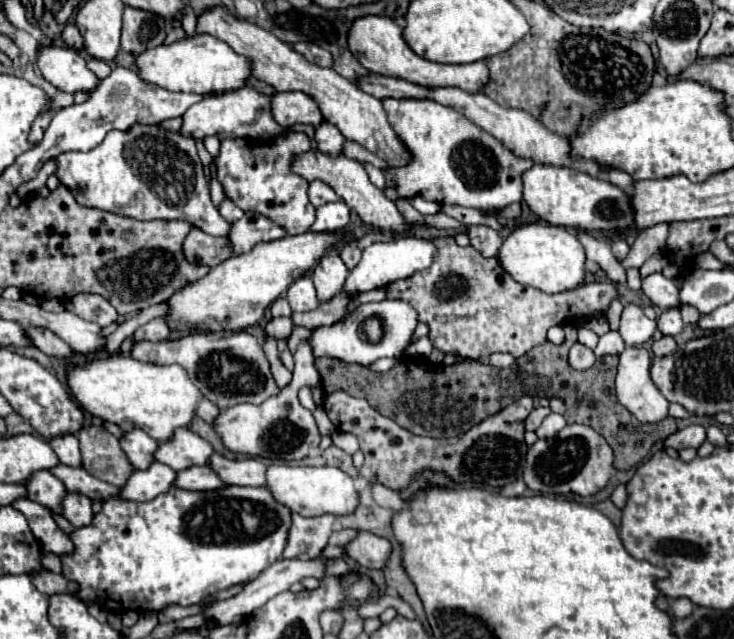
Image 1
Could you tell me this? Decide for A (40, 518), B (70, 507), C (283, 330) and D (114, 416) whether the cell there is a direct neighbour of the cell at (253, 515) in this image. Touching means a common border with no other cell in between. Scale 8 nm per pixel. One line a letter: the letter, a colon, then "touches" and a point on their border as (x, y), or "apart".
A: touches (73, 545)
B: touches (87, 525)
C: apart
D: apart

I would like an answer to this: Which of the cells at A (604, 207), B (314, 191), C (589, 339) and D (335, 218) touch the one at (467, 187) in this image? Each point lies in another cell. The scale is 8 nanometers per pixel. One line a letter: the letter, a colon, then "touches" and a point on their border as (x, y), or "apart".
A: touches (522, 180)
B: apart
C: apart
D: apart

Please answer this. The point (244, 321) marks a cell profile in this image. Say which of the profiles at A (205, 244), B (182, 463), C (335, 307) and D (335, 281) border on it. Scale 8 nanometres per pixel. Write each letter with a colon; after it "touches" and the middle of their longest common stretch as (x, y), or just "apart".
A: touches (220, 261)
B: apart
C: apart
D: touches (321, 258)

